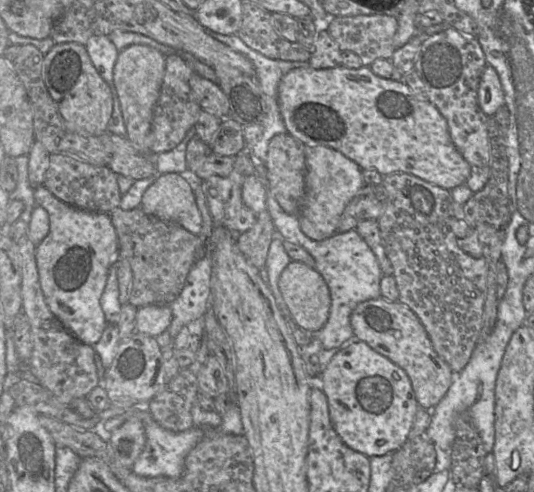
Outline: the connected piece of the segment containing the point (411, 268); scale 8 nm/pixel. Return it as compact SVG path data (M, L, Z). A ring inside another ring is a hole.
M406 173L384 176L381 186L386 192L386 207L377 223L385 252L393 267L392 276L399 291L398 302L417 315L434 350L450 366L452 372L461 372L480 342L487 295L488 262L484 257L471 257L458 246L454 224L457 219L463 219L463 205L453 200L449 190Z

